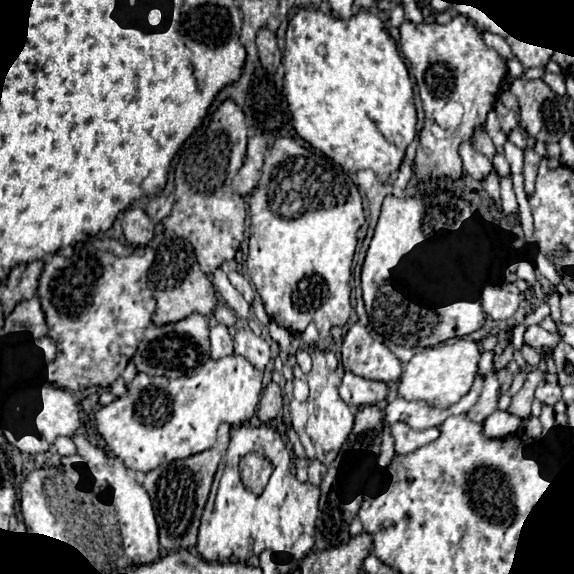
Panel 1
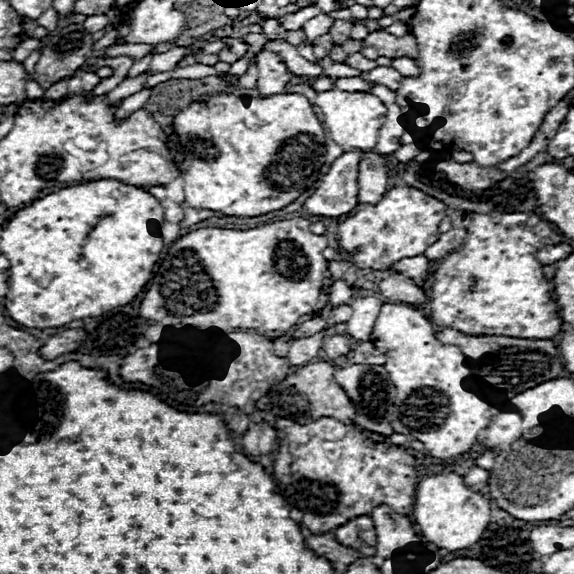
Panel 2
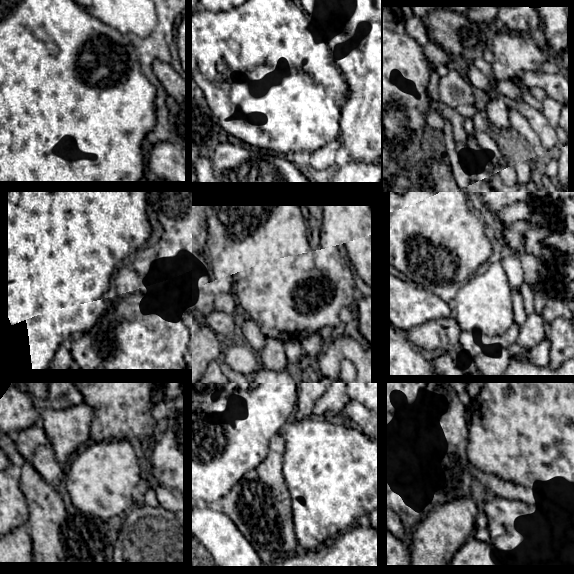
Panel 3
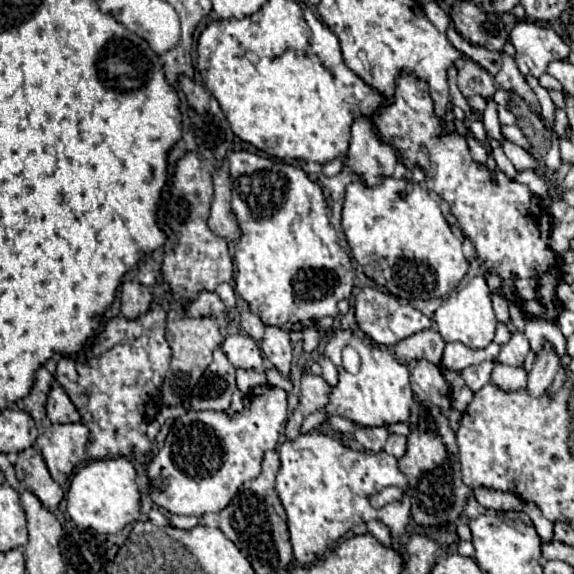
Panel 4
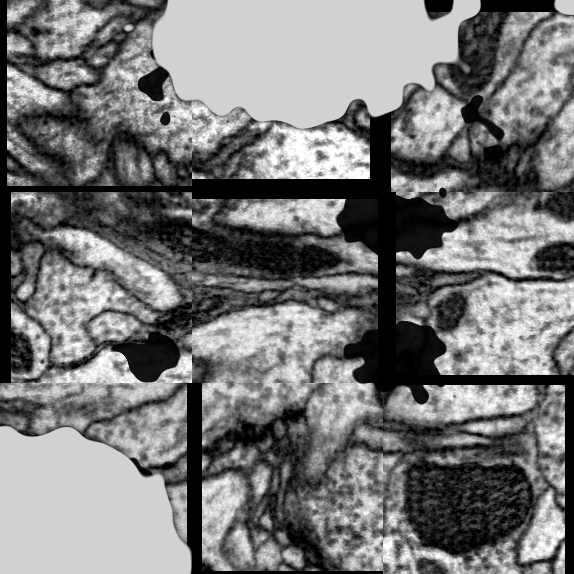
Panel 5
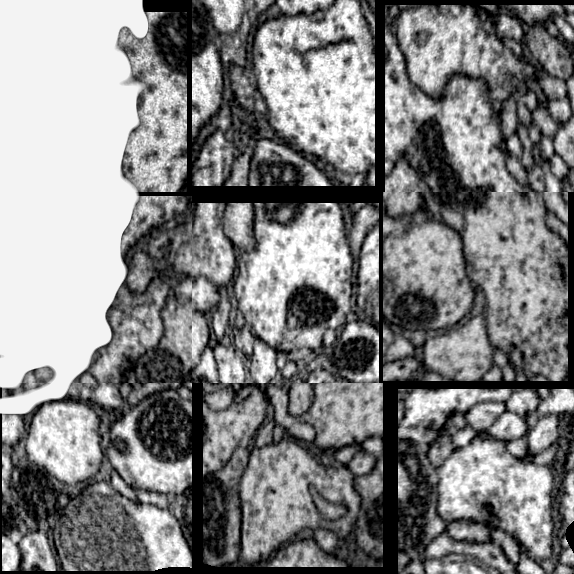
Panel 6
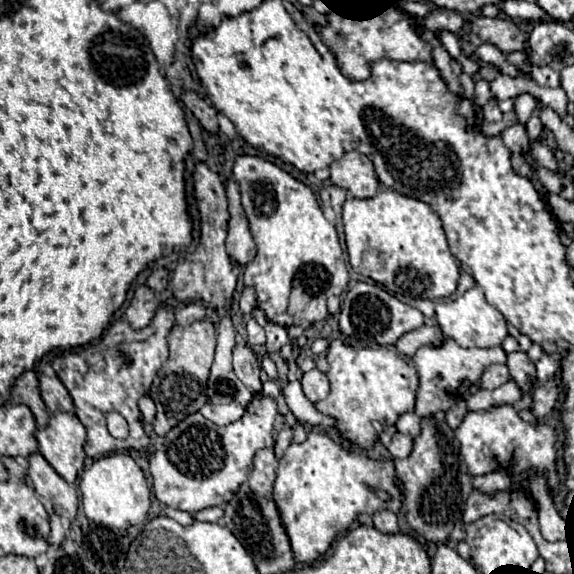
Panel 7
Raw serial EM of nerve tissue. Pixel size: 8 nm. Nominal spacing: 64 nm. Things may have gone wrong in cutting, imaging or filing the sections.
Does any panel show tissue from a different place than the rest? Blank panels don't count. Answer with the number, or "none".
5

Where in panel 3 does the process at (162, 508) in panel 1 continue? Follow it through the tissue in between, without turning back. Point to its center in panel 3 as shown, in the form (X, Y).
(260, 504)

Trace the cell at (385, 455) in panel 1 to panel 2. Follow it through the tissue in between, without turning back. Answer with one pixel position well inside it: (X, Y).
(405, 152)

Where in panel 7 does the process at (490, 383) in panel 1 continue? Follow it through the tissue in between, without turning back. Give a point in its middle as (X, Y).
(523, 370)

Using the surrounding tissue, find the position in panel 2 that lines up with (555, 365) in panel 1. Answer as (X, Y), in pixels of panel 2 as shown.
(333, 17)

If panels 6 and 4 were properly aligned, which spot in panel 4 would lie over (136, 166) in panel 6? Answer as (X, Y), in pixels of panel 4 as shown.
(112, 197)

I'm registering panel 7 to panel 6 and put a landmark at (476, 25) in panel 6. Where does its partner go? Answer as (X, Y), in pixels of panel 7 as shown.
(400, 21)

